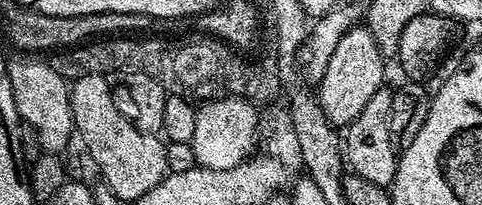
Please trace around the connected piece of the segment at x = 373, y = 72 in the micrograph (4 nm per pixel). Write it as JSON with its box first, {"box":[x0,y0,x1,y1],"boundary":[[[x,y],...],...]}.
{"box":[316,25,387,129],"boundary":[[[364,25],[351,27],[348,33],[340,37],[340,45],[332,53],[332,61],[328,61],[328,69],[324,69],[324,77],[317,84],[316,101],[322,107],[324,117],[335,129],[345,129],[356,117],[360,117],[364,105],[368,105],[372,93],[376,93],[384,85],[382,74],[387,64],[376,45],[376,37]]]}

